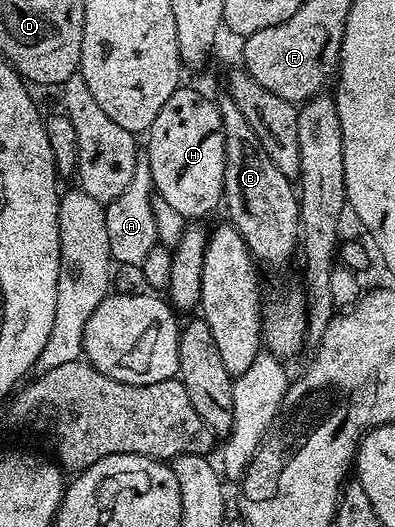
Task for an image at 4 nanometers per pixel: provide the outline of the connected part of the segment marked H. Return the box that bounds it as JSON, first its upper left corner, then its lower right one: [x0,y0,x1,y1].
[144,87,224,219]

